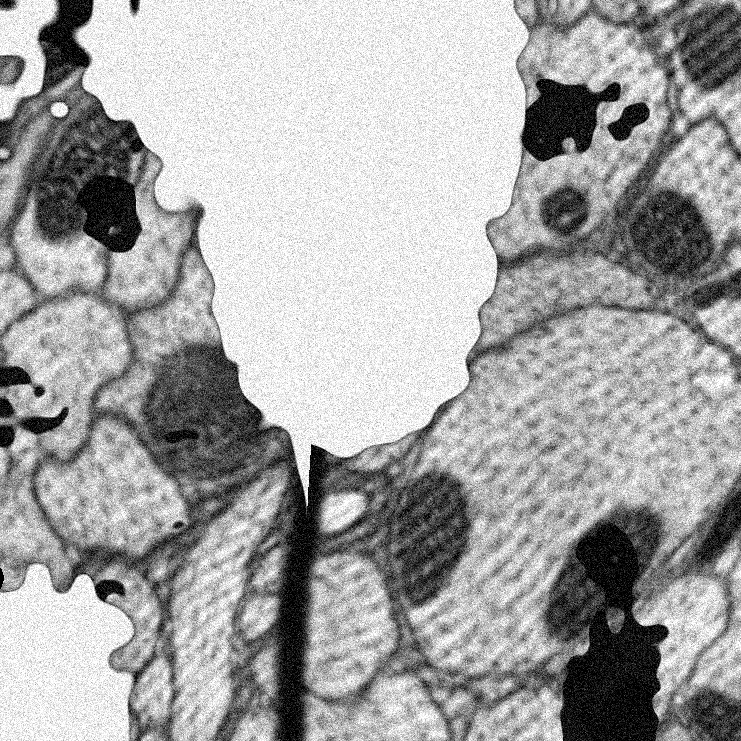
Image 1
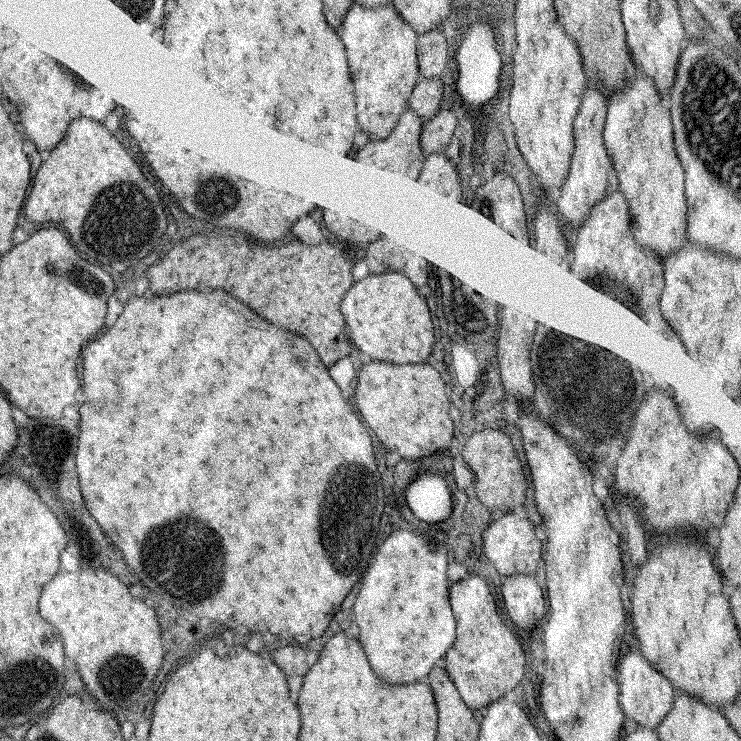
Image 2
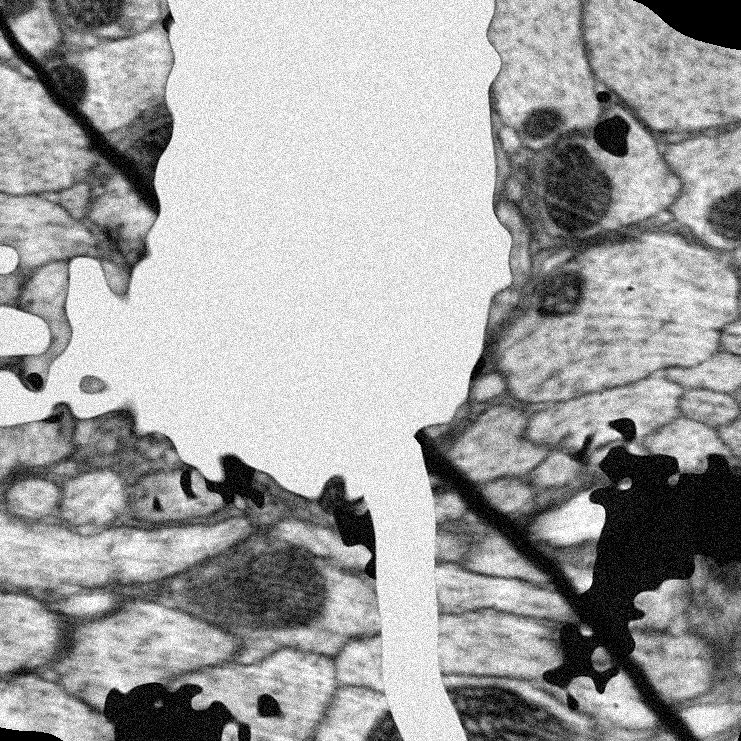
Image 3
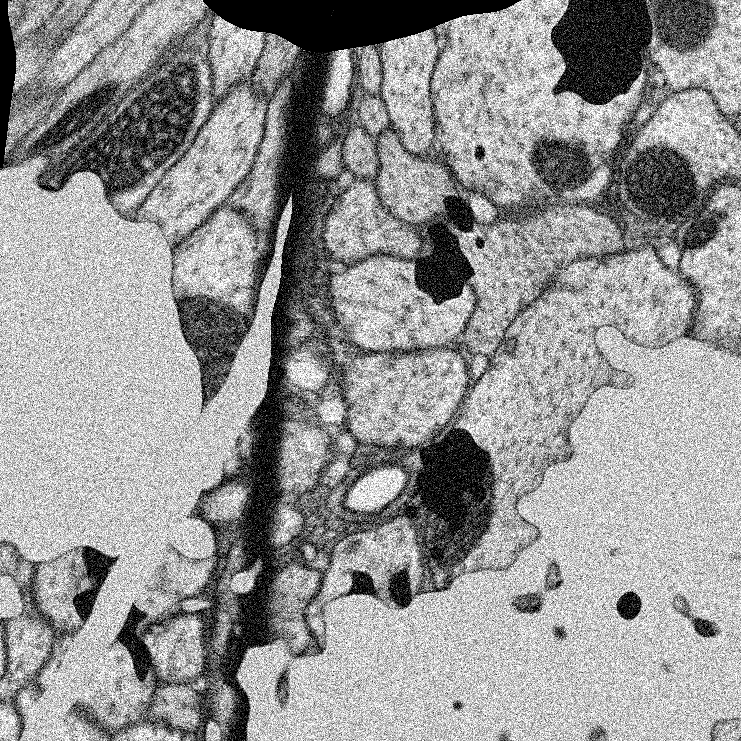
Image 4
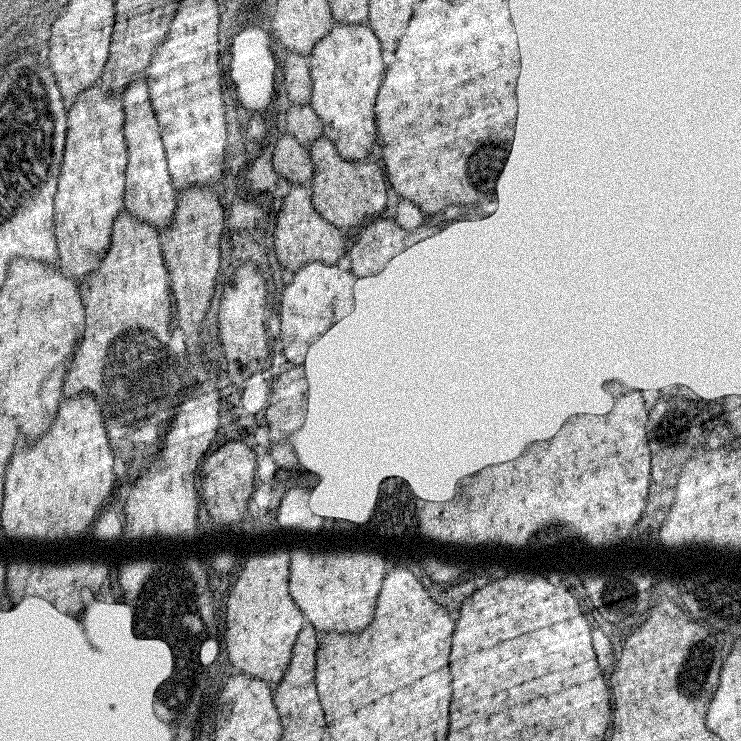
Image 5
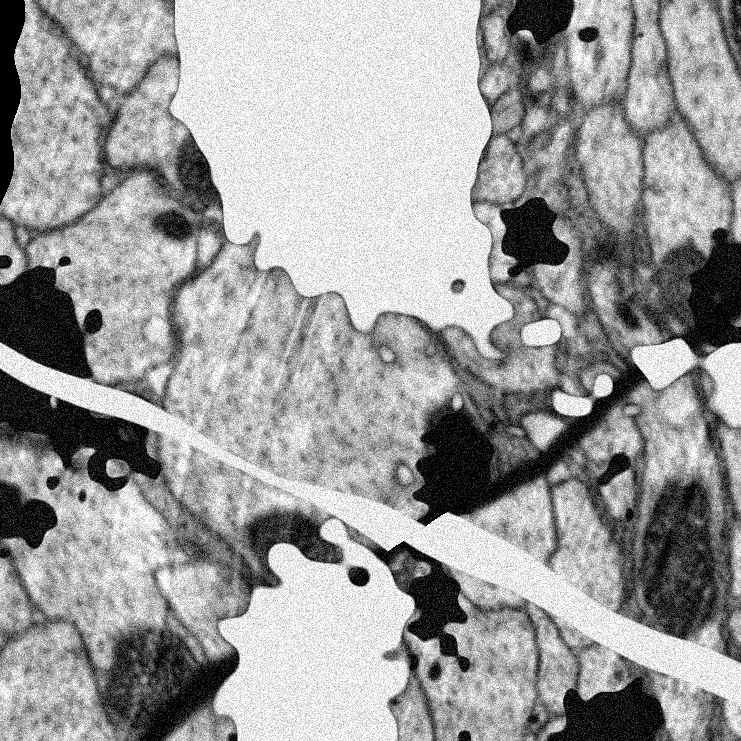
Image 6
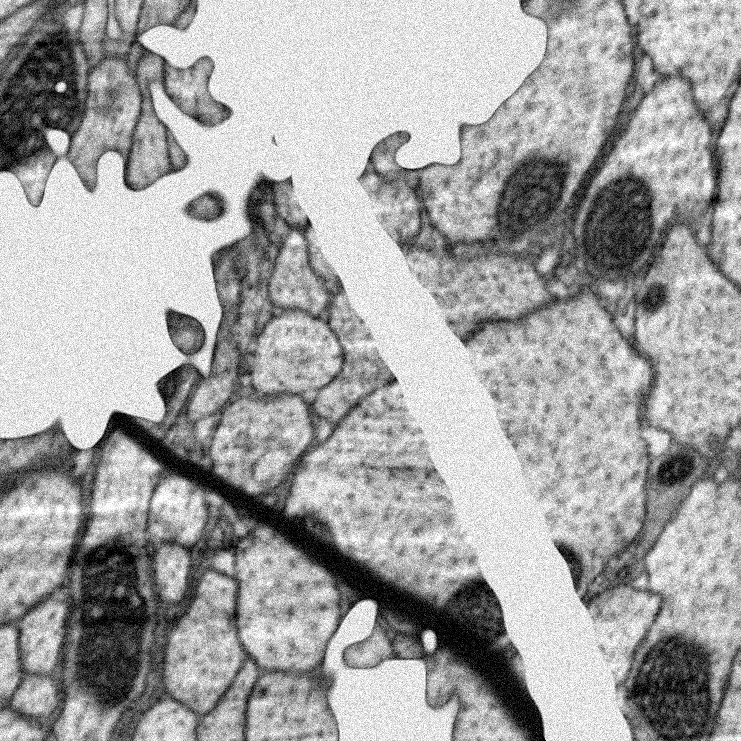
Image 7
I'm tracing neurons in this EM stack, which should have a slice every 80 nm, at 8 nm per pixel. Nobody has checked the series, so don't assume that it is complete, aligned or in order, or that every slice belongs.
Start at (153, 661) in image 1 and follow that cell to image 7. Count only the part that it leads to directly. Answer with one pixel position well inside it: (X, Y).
(41, 630)

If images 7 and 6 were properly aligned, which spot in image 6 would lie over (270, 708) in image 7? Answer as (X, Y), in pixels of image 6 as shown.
(518, 631)

